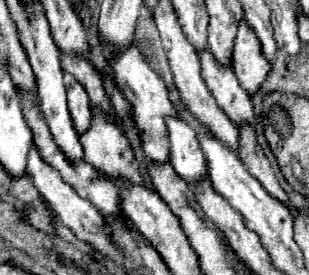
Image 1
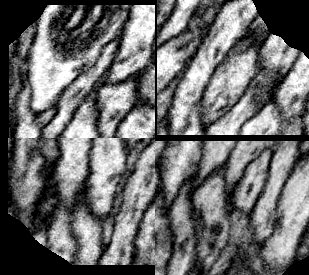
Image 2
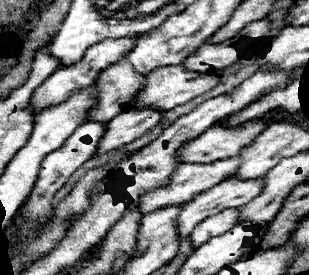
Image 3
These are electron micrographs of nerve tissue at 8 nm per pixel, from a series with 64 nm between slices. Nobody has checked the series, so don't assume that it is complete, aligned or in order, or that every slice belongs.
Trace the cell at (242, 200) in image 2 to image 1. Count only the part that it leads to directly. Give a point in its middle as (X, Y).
(251, 68)

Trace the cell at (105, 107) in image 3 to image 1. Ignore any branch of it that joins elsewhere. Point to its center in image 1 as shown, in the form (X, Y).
(79, 103)

